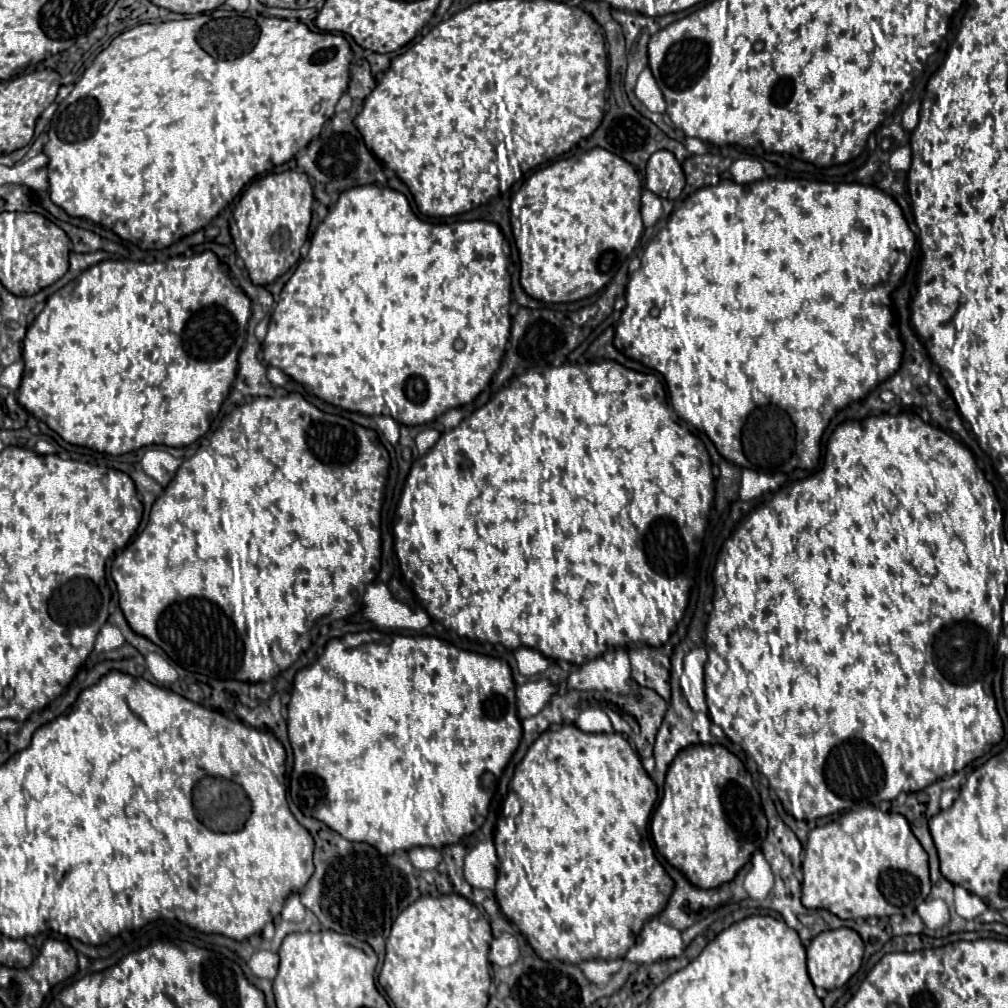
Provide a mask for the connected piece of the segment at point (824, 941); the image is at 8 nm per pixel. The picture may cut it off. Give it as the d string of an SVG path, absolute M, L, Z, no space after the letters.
M850 928L820 932L808 946L808 976L816 988L836 990L840 986L844 986L858 972L862 954L864 954L864 942L858 936L858 932L854 932Z

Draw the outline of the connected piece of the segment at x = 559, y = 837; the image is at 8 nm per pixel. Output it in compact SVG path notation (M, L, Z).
M562 724L558 730L552 728L552 730L546 730L544 734L540 734L540 738L528 748L524 760L518 764L518 768L514 772L500 818L496 822L494 844L500 862L500 874L498 874L494 894L496 894L496 900L498 900L504 916L512 924L518 926L518 930L524 934L524 938L530 942L530 946L542 960L558 958L562 962L580 964L584 960L594 960L594 958L604 958L604 960L624 958L626 952L636 944L636 938L638 938L642 926L666 908L674 886L672 886L670 876L664 872L664 868L656 860L654 848L648 838L648 822L650 822L650 814L652 814L656 798L658 798L656 784L650 780L650 776L642 768L640 756L632 750L632 746L628 744L628 740L622 734L616 734L616 732L586 734L574 724Z

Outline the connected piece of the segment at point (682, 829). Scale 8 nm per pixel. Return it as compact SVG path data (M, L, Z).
M700 744L682 750L670 764L664 784L664 798L652 816L650 830L658 852L674 868L678 868L694 886L708 890L732 882L740 868L744 868L752 860L752 854L756 850L762 850L768 820L760 804L760 794L754 788L752 776L746 772L744 764L724 746Z

